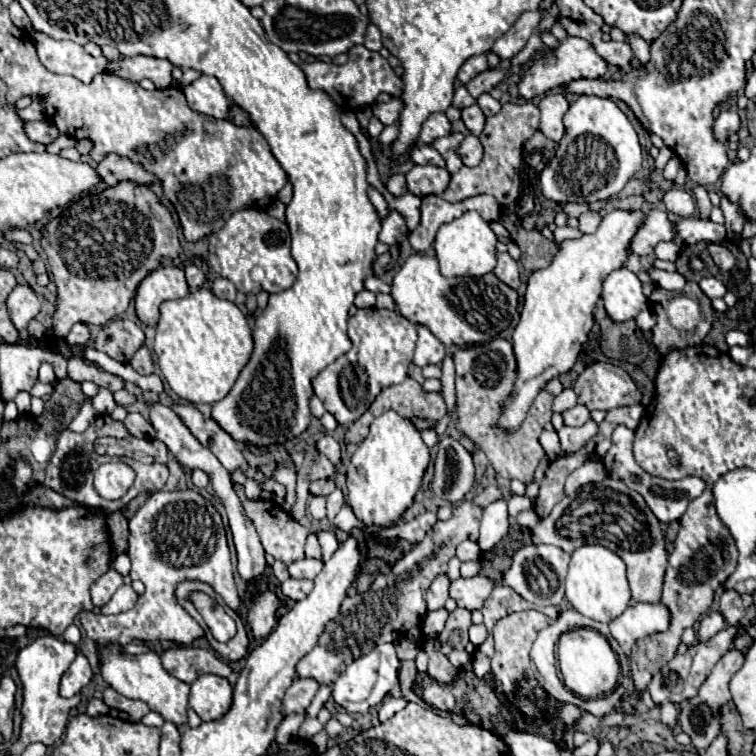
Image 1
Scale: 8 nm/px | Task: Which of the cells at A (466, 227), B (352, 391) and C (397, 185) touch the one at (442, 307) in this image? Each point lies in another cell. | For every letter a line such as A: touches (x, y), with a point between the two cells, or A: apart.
A: touches (457, 276)
B: touches (405, 318)
C: apart

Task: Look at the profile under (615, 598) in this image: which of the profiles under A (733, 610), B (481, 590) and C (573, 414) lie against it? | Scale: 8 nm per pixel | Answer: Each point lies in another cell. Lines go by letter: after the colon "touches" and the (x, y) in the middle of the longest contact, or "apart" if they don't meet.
A: apart
B: apart
C: apart

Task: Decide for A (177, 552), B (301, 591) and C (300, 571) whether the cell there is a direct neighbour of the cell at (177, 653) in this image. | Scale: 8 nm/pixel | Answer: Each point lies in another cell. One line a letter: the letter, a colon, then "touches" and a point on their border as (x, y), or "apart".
A: touches (180, 645)
B: apart
C: apart

